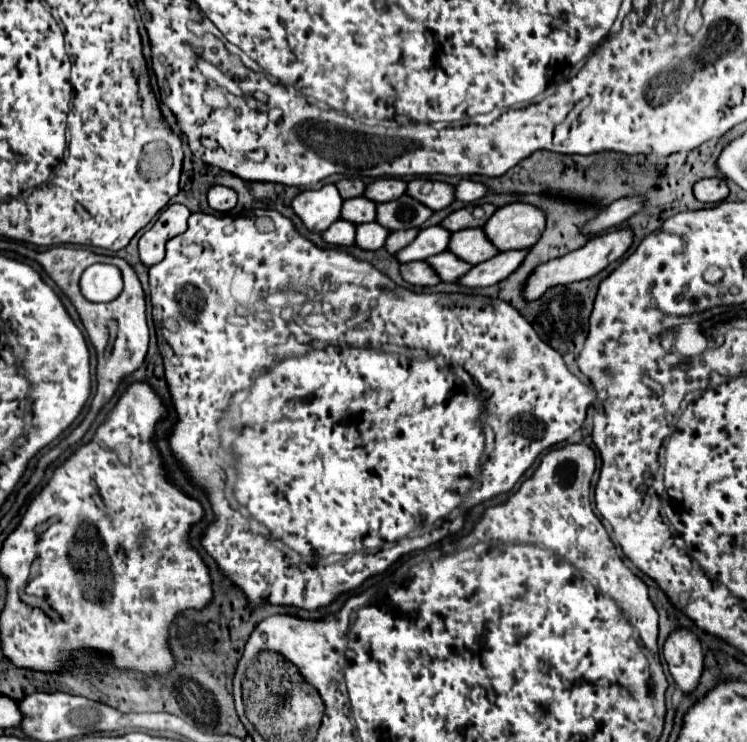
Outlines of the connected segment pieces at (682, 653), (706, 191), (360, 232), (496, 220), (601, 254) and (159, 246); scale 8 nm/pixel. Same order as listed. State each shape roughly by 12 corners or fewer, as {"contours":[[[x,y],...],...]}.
{"contours":[[[686,628],[664,644],[678,688],[692,694],[704,668],[698,638]],[[704,178],[694,184],[694,196],[718,204],[728,196],[724,178]],[[378,222],[358,224],[356,246],[378,250],[388,238],[388,230]],[[530,204],[498,208],[484,234],[498,252],[532,248],[544,212]],[[630,230],[594,236],[586,246],[536,266],[524,300],[552,286],[600,274],[622,258]],[[168,206],[142,234],[138,250],[146,266],[164,260],[166,242],[186,232],[190,210]]]}

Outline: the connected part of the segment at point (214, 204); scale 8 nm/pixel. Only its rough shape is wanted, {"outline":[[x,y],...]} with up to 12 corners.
{"outline":[[212,186],[208,206],[230,212],[236,206],[236,192],[226,186]]}

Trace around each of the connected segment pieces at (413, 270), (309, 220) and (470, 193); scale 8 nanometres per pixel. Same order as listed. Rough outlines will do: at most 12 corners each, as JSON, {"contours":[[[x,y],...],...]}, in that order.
{"contours":[[[426,262],[400,266],[412,286],[436,286],[440,278]],[[334,184],[300,192],[290,206],[306,230],[320,234],[340,218]],[[460,180],[454,190],[464,204],[480,200],[488,188],[480,182]]]}

